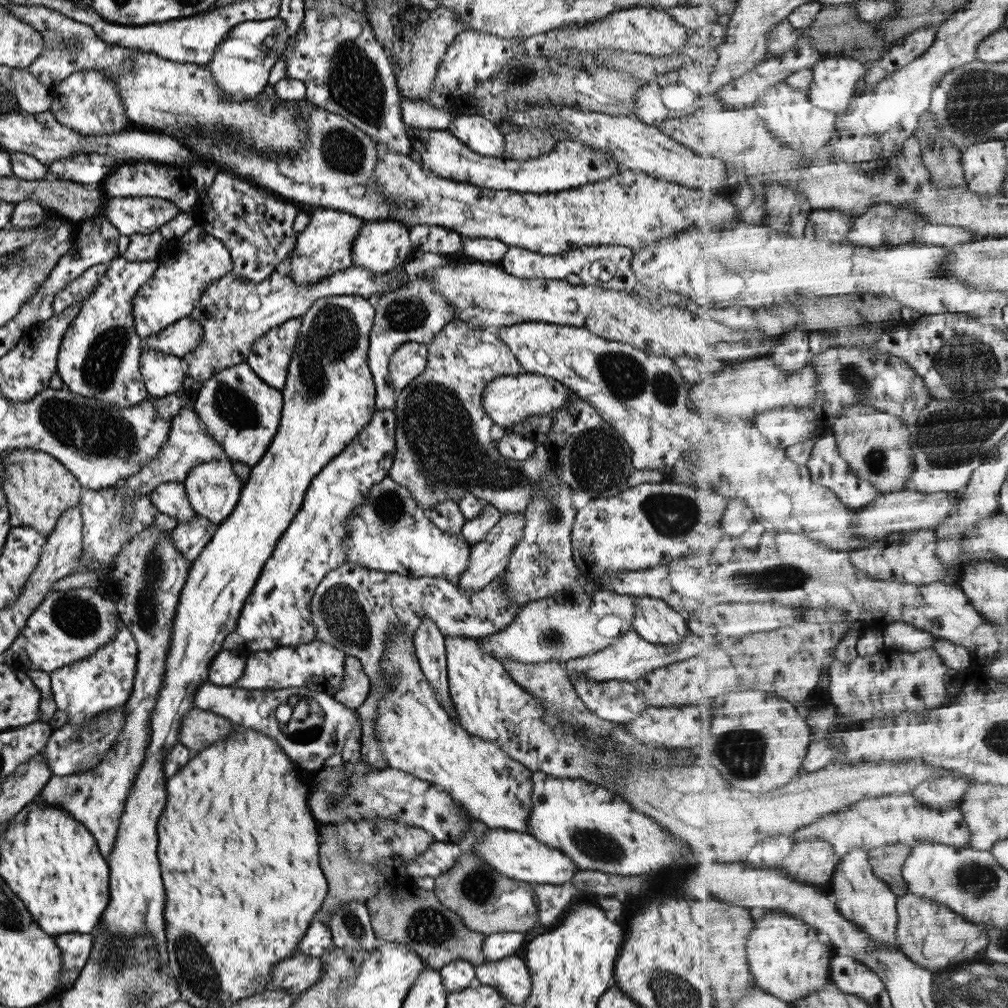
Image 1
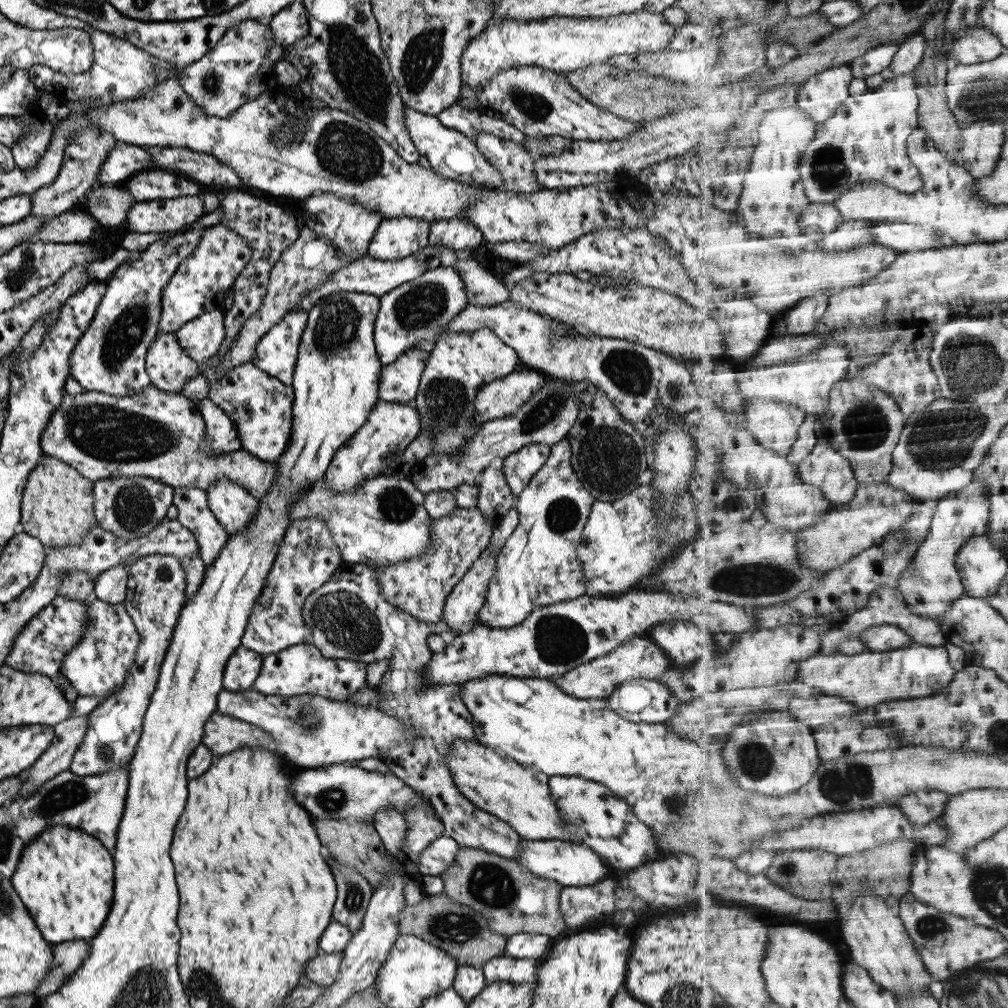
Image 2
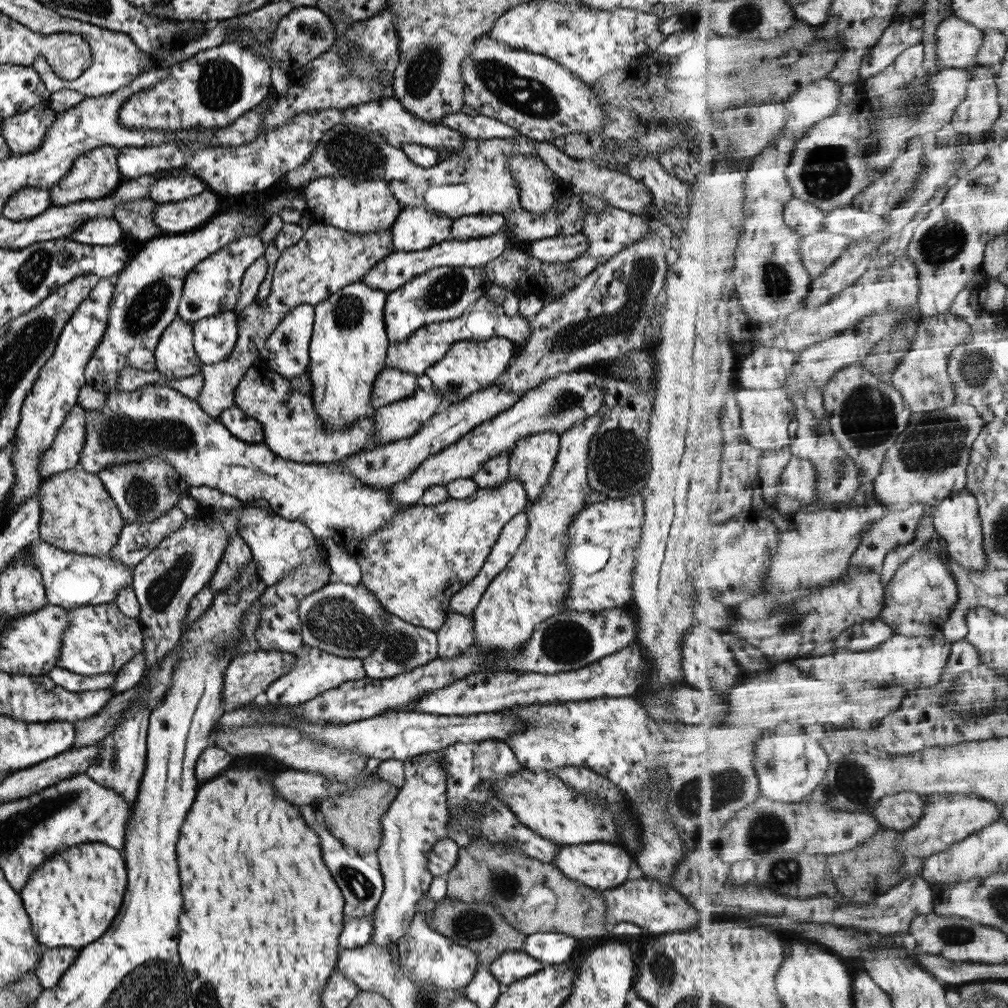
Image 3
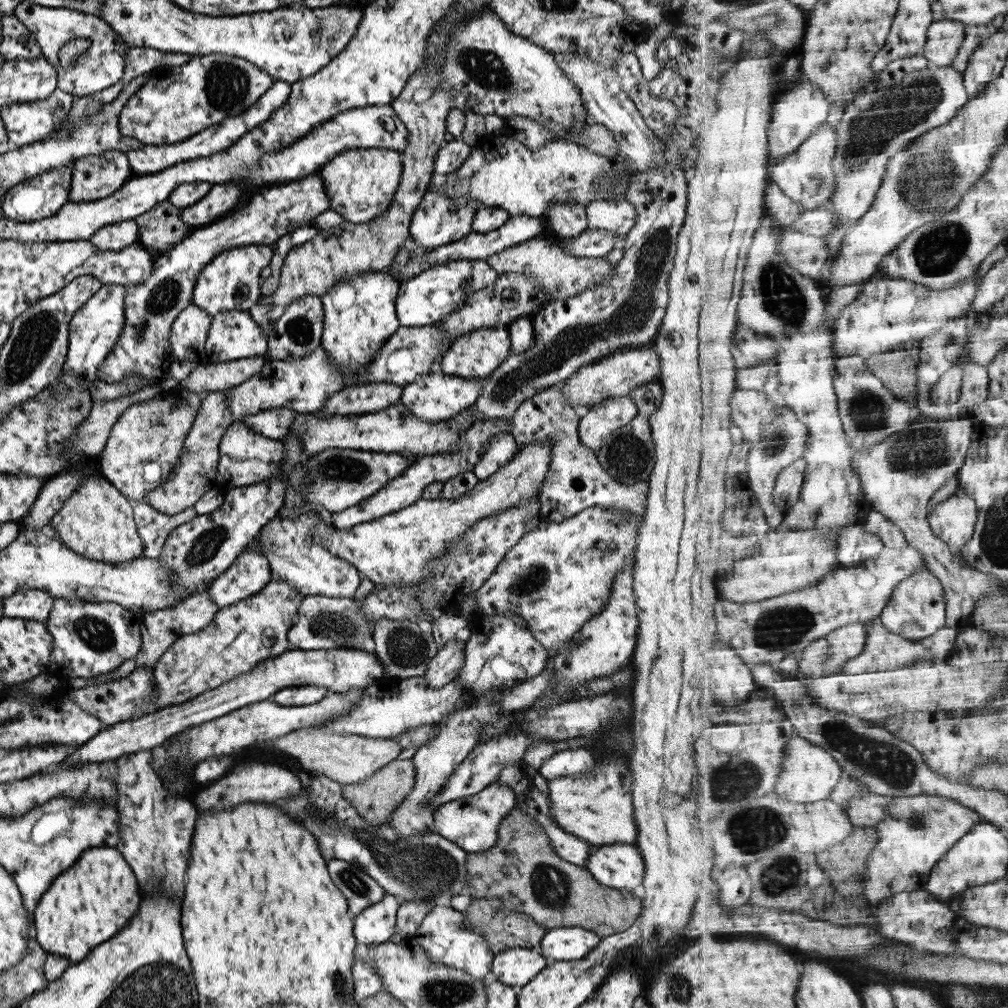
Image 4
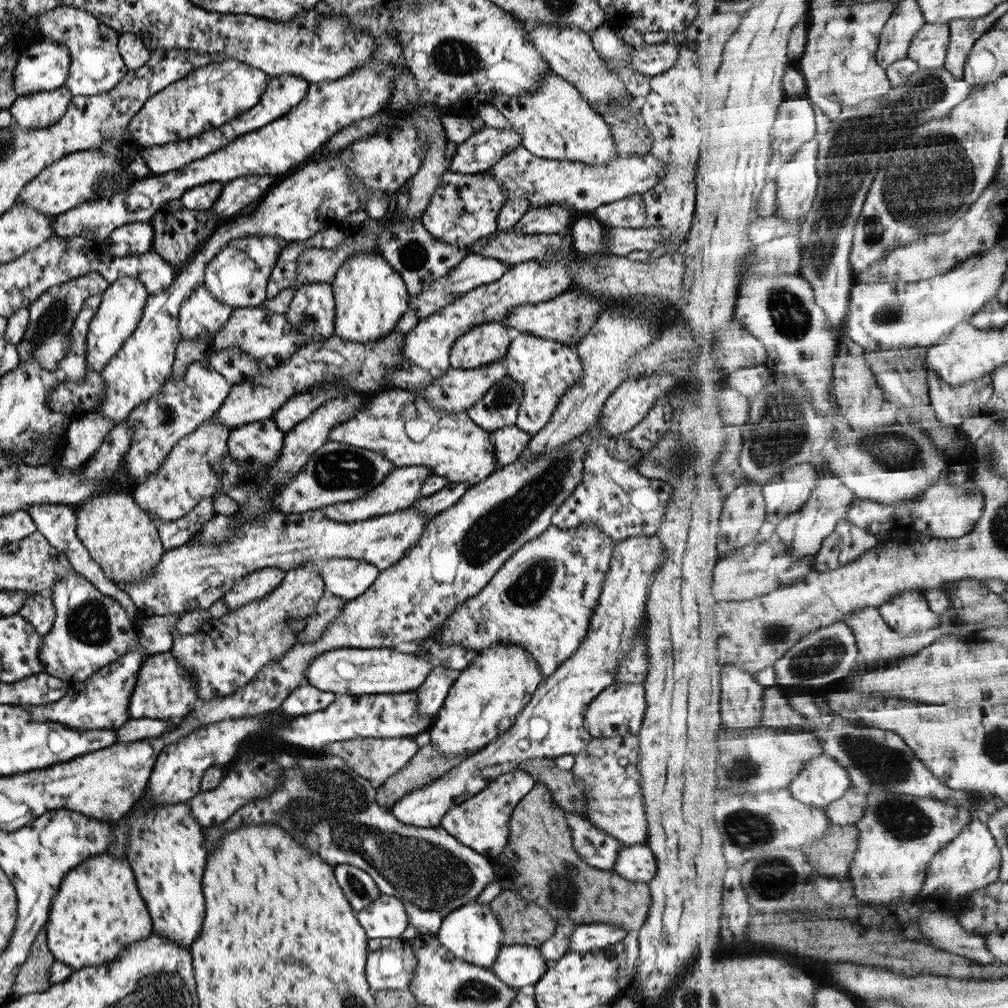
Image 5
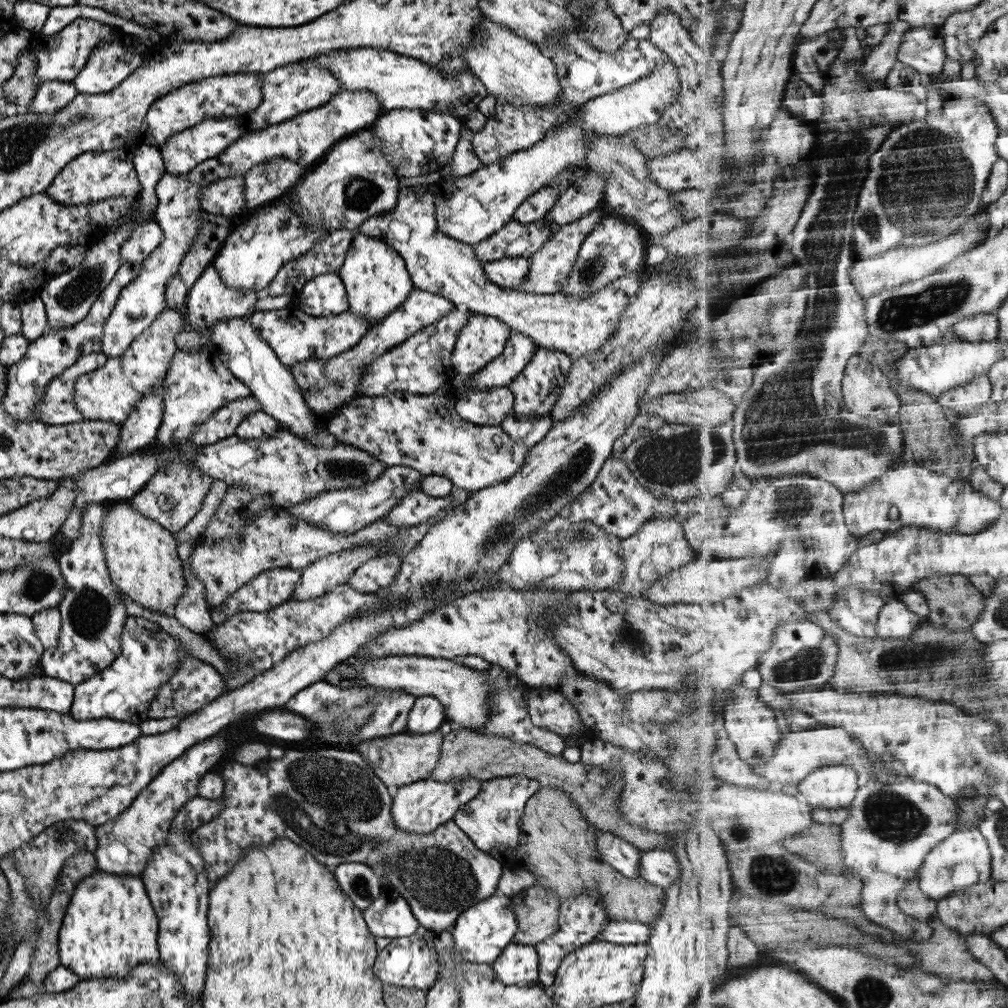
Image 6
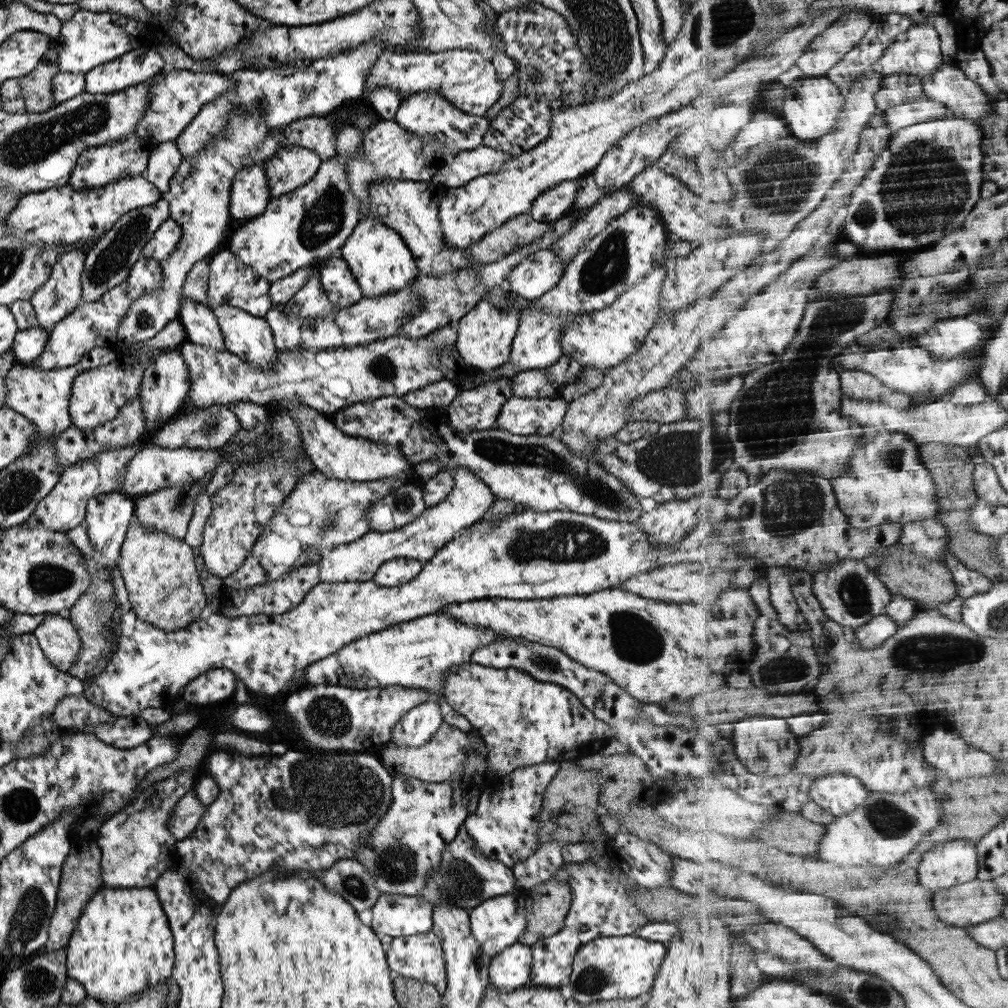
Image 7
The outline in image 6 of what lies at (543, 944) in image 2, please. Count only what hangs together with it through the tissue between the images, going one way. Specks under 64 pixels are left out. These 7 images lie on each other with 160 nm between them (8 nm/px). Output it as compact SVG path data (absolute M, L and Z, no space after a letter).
M609 921L595 940L611 944L644 944L649 936L647 924L635 921Z

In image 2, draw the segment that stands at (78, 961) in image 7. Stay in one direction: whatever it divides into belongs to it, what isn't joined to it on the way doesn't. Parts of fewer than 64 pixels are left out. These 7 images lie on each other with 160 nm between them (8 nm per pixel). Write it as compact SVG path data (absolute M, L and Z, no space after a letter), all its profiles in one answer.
M49 825L41 830L41 834L39 834L35 840L25 843L25 848L21 850L21 856L19 856L19 862L17 862L17 866L15 866L15 870L9 879L14 892L20 899L20 902L24 904L24 907L27 909L29 916L33 919L37 930L47 942L55 944L70 940L83 939L87 941L97 934L97 931L101 928L101 925L109 912L109 907L111 906L113 900L113 869L112 855L109 855L109 852L103 848L102 844L95 838L92 838L89 834L85 834L84 832L79 832L79 830L65 828L65 826Z

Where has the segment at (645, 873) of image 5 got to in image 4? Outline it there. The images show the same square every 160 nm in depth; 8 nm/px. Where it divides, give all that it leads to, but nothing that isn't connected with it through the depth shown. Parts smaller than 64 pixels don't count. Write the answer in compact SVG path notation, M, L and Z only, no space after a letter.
M621 843L596 846L584 866L601 887L629 891L642 884L644 867L635 846Z

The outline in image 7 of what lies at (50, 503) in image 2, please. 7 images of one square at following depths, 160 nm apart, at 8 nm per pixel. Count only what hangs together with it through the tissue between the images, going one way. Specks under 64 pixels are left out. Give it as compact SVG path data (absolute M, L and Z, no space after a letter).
M131 521L125 531L116 568L123 579L128 601L139 620L165 632L187 628L199 620L206 600L193 561L195 550L161 531L148 531Z

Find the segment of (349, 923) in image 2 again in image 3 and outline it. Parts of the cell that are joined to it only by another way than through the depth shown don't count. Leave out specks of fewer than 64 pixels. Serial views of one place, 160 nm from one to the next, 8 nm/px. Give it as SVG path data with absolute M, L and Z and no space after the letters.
M304 804L299 808L301 810L301 816L305 820L305 824L309 824L311 830L315 830L319 834L318 838L321 840L321 856L323 856L323 862L327 866L329 874L333 877L335 884L339 888L341 895L343 896L343 916L346 919L351 918L363 918L368 914L372 914L372 910L375 908L379 898L381 898L381 892L383 892L383 882L380 870L375 864L367 864L365 860L357 857L354 853L345 849L341 842L338 842L329 832L326 832L322 826L319 826L315 822L315 805Z

